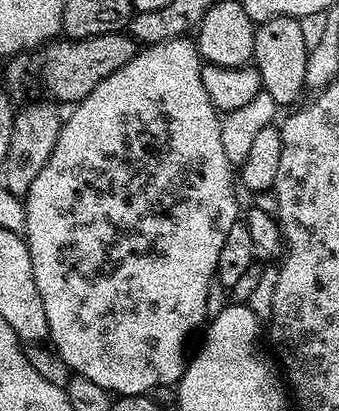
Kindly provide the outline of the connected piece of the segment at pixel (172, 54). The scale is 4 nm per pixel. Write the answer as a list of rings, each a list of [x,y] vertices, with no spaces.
[[[187,36],[175,37],[137,51],[126,67],[102,79],[102,83],[98,83],[98,87],[94,87],[86,99],[75,102],[73,109],[76,110],[63,118],[58,143],[54,143],[54,151],[50,151],[46,167],[42,167],[28,196],[23,198],[26,223],[22,236],[28,243],[30,263],[34,267],[34,283],[38,283],[38,295],[42,295],[42,308],[46,310],[48,335],[54,352],[67,363],[75,376],[90,379],[90,383],[98,383],[98,387],[107,389],[113,395],[148,395],[153,392],[151,389],[159,385],[175,386],[184,376],[184,348],[188,345],[188,336],[205,324],[207,288],[216,275],[218,254],[222,251],[222,243],[230,227],[238,223],[239,217],[236,216],[240,213],[240,205],[236,202],[238,185],[234,180],[234,166],[226,159],[226,150],[222,148],[221,114],[210,103],[206,87],[202,87],[201,64],[202,58],[195,40]]]

